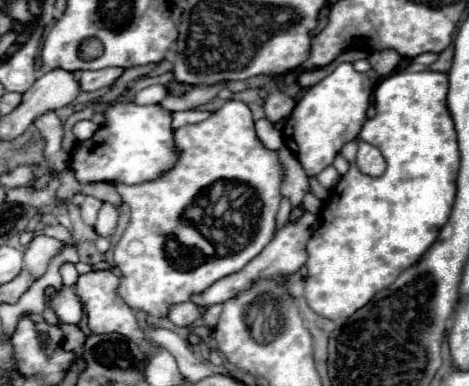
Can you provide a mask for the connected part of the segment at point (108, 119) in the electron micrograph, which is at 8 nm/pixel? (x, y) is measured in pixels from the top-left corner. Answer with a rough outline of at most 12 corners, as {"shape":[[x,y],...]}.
{"shape":[[112,103],[78,141],[80,183],[138,185],[178,161],[172,111]]}

